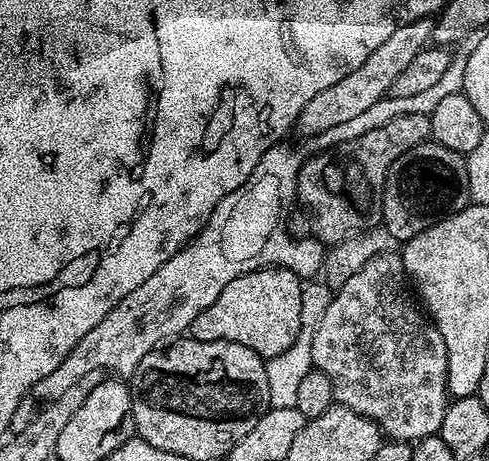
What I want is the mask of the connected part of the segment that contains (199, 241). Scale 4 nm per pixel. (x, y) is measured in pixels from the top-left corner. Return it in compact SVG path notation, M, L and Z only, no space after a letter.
M454 55L447 74L443 74L443 78L435 82L435 86L422 90L412 98L380 100L375 102L375 106L371 106L371 110L359 114L359 118L351 118L351 122L342 122L340 126L318 136L304 137L300 141L304 154L288 148L288 143L285 142L274 144L266 150L247 183L224 196L219 206L215 206L211 218L185 247L167 258L167 262L163 262L163 266L159 266L159 270L155 270L155 274L151 274L151 278L143 282L143 286L131 290L131 294L127 294L127 298L123 298L119 306L109 311L103 322L95 326L95 330L83 334L71 354L67 354L67 358L63 358L63 362L55 366L51 374L47 374L47 378L35 385L31 393L33 399L48 402L59 398L59 394L71 390L71 386L75 386L79 378L91 374L91 370L110 368L113 371L110 373L113 374L133 373L149 352L154 351L162 342L184 333L191 322L195 322L199 313L207 310L207 306L211 306L211 302L215 302L215 298L223 294L223 286L227 286L227 282L235 282L235 278L253 272L256 268L280 266L296 269L297 260L304 256L313 256L317 266L324 265L326 245L316 238L308 238L302 244L293 244L289 237L289 224L285 221L285 215L292 210L293 204L295 208L298 203L297 176L307 159L306 154L324 152L327 148L359 138L367 134L367 130L383 126L391 118L405 112L433 112L437 103L447 98L447 94L461 91L464 73L465 56Z

